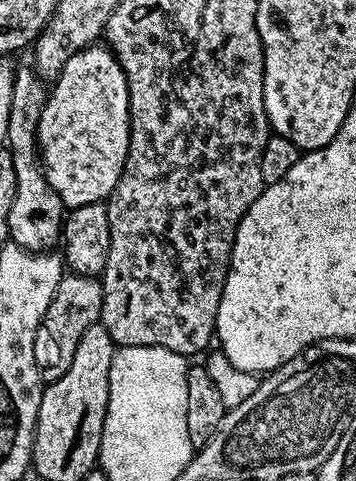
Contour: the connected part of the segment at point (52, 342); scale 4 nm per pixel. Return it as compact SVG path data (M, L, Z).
M65 272L58 283L58 291L54 291L54 299L50 299L50 307L46 307L46 315L42 315L34 339L34 363L40 372L41 382L57 381L70 371L70 363L74 363L74 351L78 351L82 335L86 335L87 329L100 320L103 302L104 282L100 277Z

